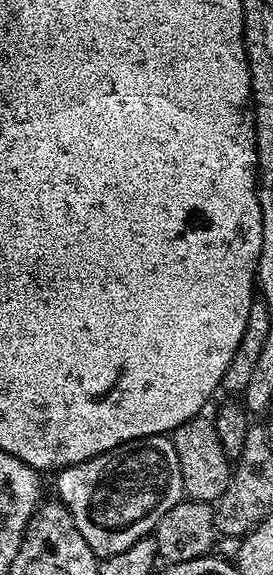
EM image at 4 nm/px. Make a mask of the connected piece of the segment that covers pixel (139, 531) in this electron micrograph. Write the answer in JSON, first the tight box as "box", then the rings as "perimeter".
{"box":[54,435,185,559],"perimeter":[[[167,435],[138,437],[136,441],[118,445],[116,449],[105,451],[93,459],[58,470],[54,477],[58,500],[71,512],[73,523],[77,523],[77,531],[85,535],[85,543],[89,543],[95,556],[100,559],[117,555],[117,551],[133,547],[137,539],[154,534],[160,519],[185,497],[181,463],[177,463],[177,451]]]}

